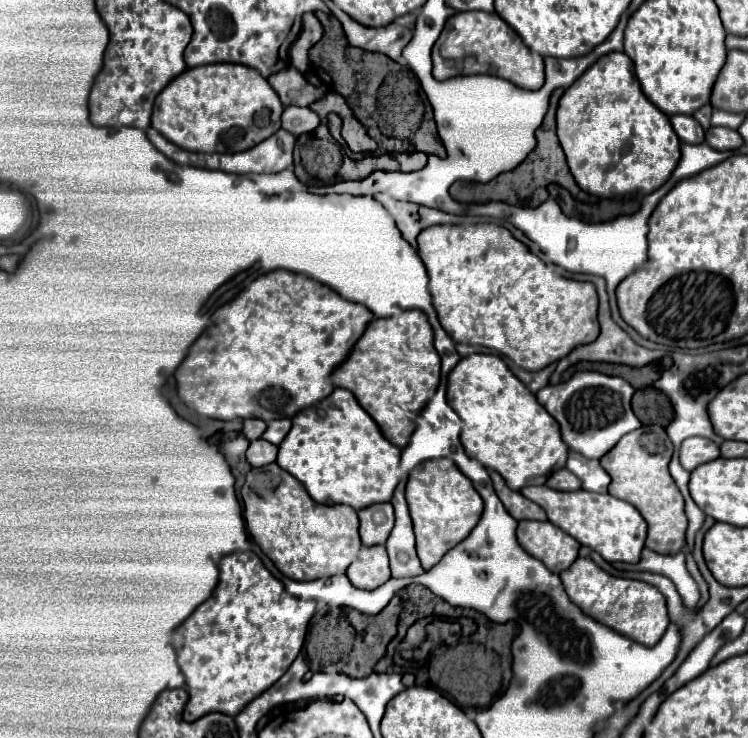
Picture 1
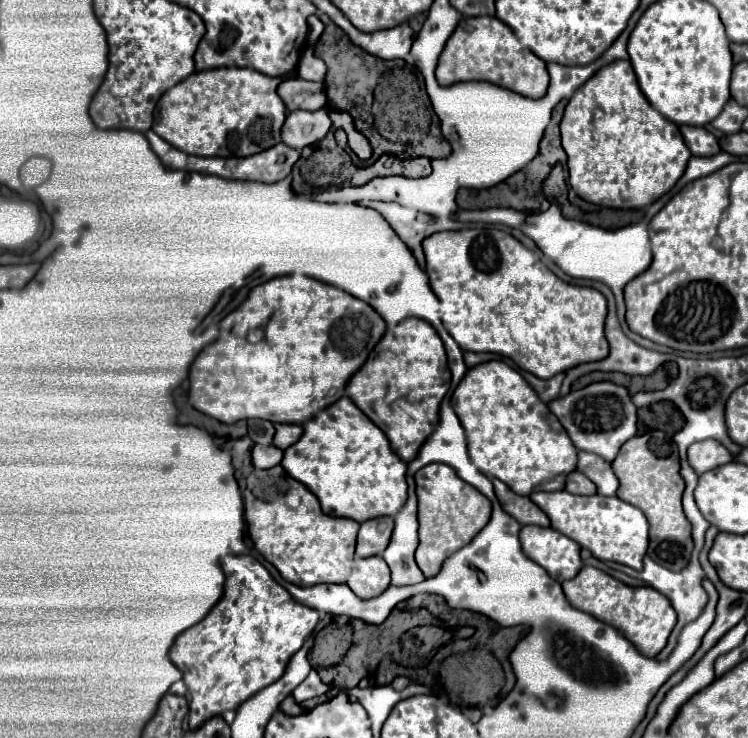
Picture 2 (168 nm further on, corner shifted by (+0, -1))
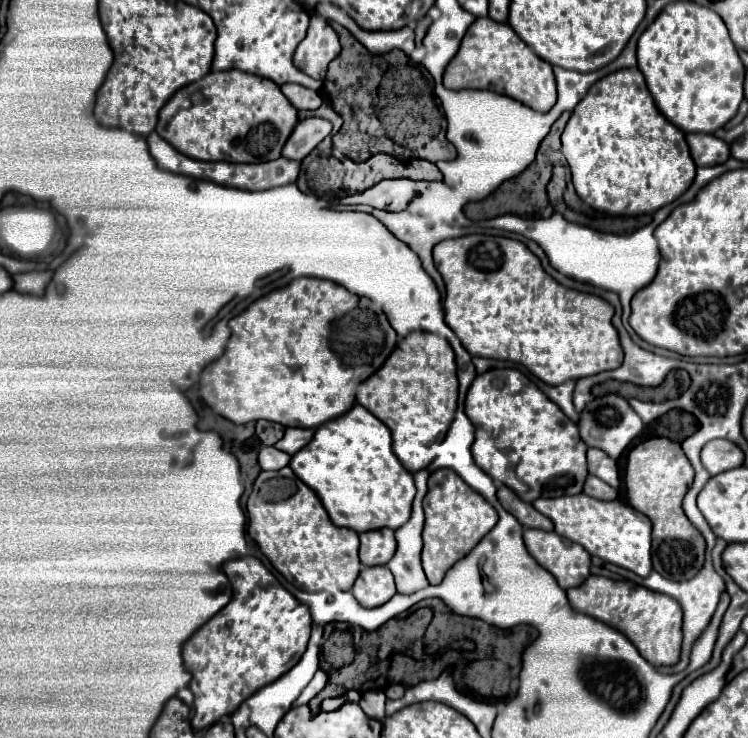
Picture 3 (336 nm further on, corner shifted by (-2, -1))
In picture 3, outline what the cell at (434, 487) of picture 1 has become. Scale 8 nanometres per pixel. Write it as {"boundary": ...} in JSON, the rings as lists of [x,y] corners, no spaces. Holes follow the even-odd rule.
{"boundary":[[[438,469],[428,479],[428,493],[424,497],[424,549],[422,549],[422,565],[426,577],[432,585],[442,583],[446,571],[466,557],[478,541],[496,525],[498,513],[496,509],[474,489],[470,489],[452,469]]]}

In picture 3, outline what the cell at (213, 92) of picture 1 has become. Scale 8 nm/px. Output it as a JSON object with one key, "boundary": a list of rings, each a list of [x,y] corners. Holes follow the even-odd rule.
{"boundary":[[[238,69],[210,71],[196,83],[186,85],[162,107],[156,133],[162,135],[174,149],[198,161],[230,161],[230,163],[264,163],[278,159],[282,147],[298,123],[296,109],[282,95],[280,87],[270,79],[242,73]]]}

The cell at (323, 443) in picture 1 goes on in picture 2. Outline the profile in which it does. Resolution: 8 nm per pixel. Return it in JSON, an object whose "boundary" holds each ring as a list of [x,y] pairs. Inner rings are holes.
{"boundary":[[[340,397],[302,425],[304,435],[284,449],[282,467],[304,483],[320,501],[322,511],[334,517],[350,517],[364,523],[372,517],[390,515],[406,501],[406,461],[390,447],[386,435],[352,403]]]}

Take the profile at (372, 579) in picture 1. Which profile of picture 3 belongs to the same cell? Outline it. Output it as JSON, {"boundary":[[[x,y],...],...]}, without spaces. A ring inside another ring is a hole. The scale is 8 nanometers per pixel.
{"boundary":[[[386,565],[362,567],[362,571],[352,587],[352,595],[366,609],[384,605],[390,597],[396,595],[396,585],[394,585],[394,577],[392,577],[390,569]]]}

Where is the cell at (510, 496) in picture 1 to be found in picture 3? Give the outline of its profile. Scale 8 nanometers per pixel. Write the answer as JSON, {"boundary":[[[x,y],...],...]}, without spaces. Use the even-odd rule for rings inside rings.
{"boundary":[[[498,485],[498,499],[500,499],[502,507],[506,507],[506,511],[510,511],[524,527],[554,531],[552,521],[548,517],[544,517],[542,513],[538,513],[530,503],[522,501],[514,491],[510,491],[510,487]]]}

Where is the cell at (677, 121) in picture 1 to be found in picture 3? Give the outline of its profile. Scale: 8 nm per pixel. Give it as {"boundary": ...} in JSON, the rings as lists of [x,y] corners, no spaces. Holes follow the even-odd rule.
{"boundary":[[[688,133],[686,141],[698,167],[720,165],[730,159],[730,145],[710,133]]]}

